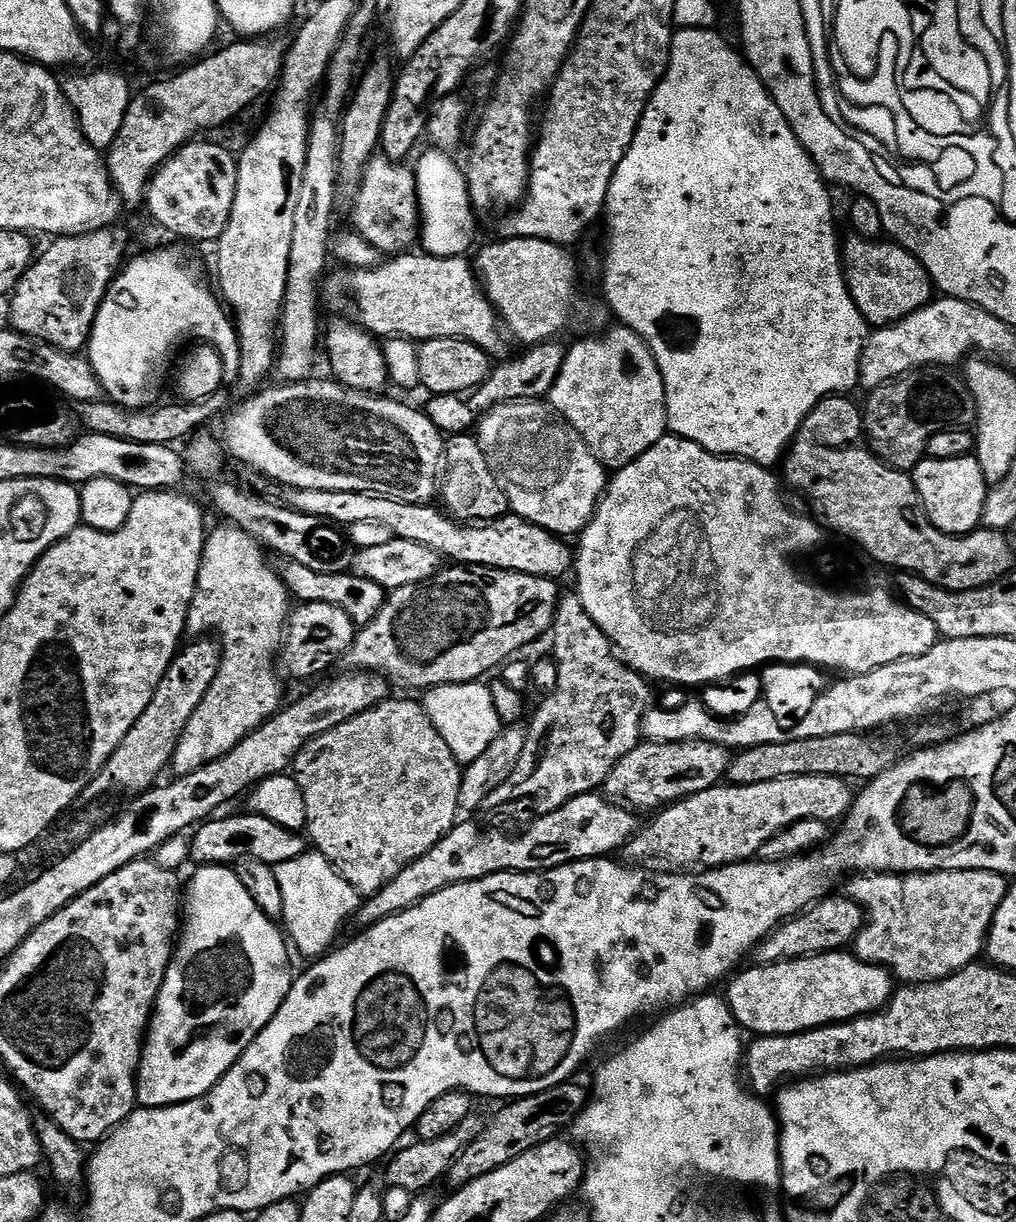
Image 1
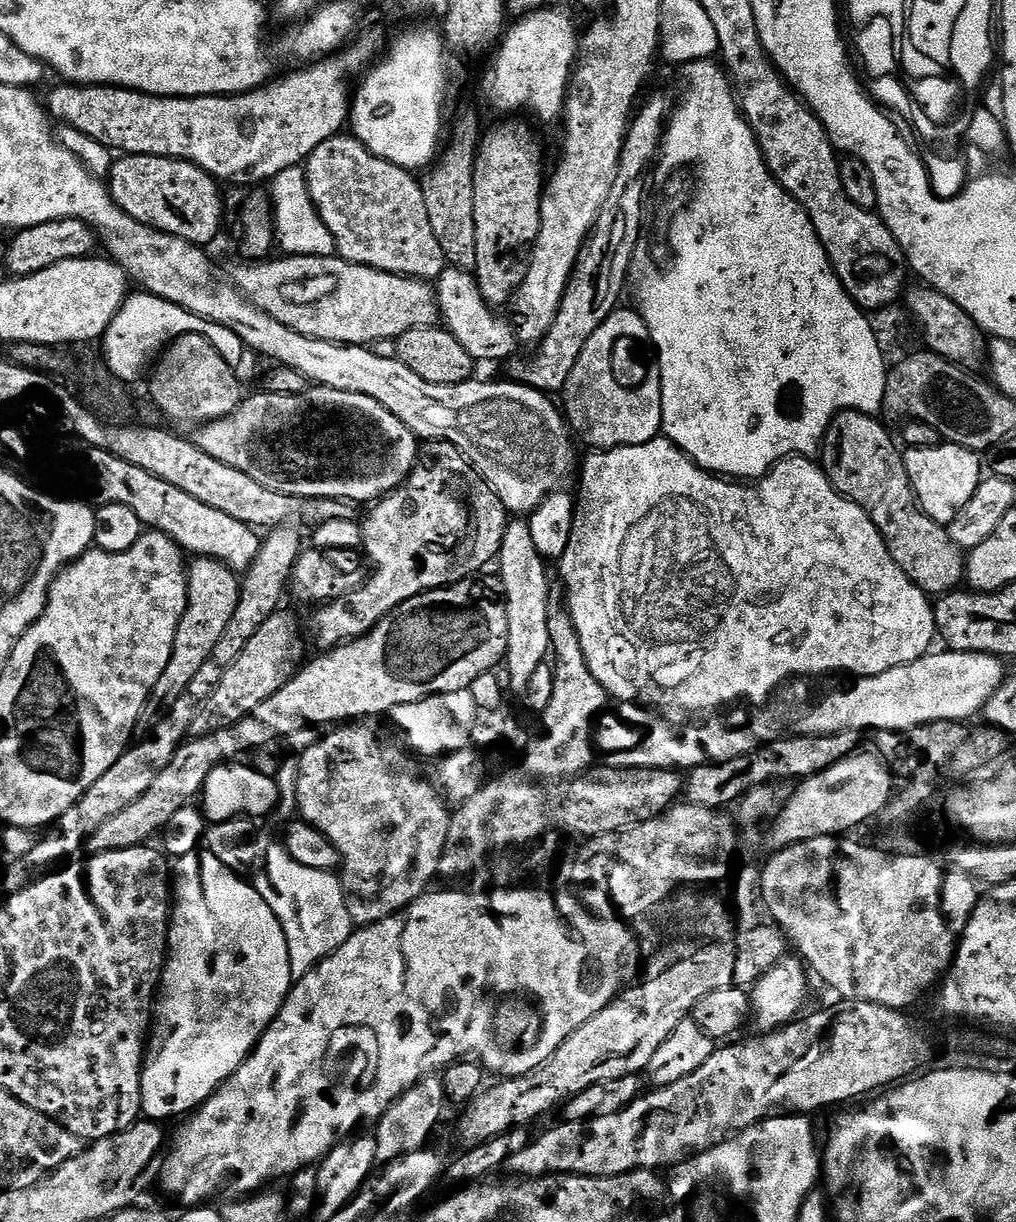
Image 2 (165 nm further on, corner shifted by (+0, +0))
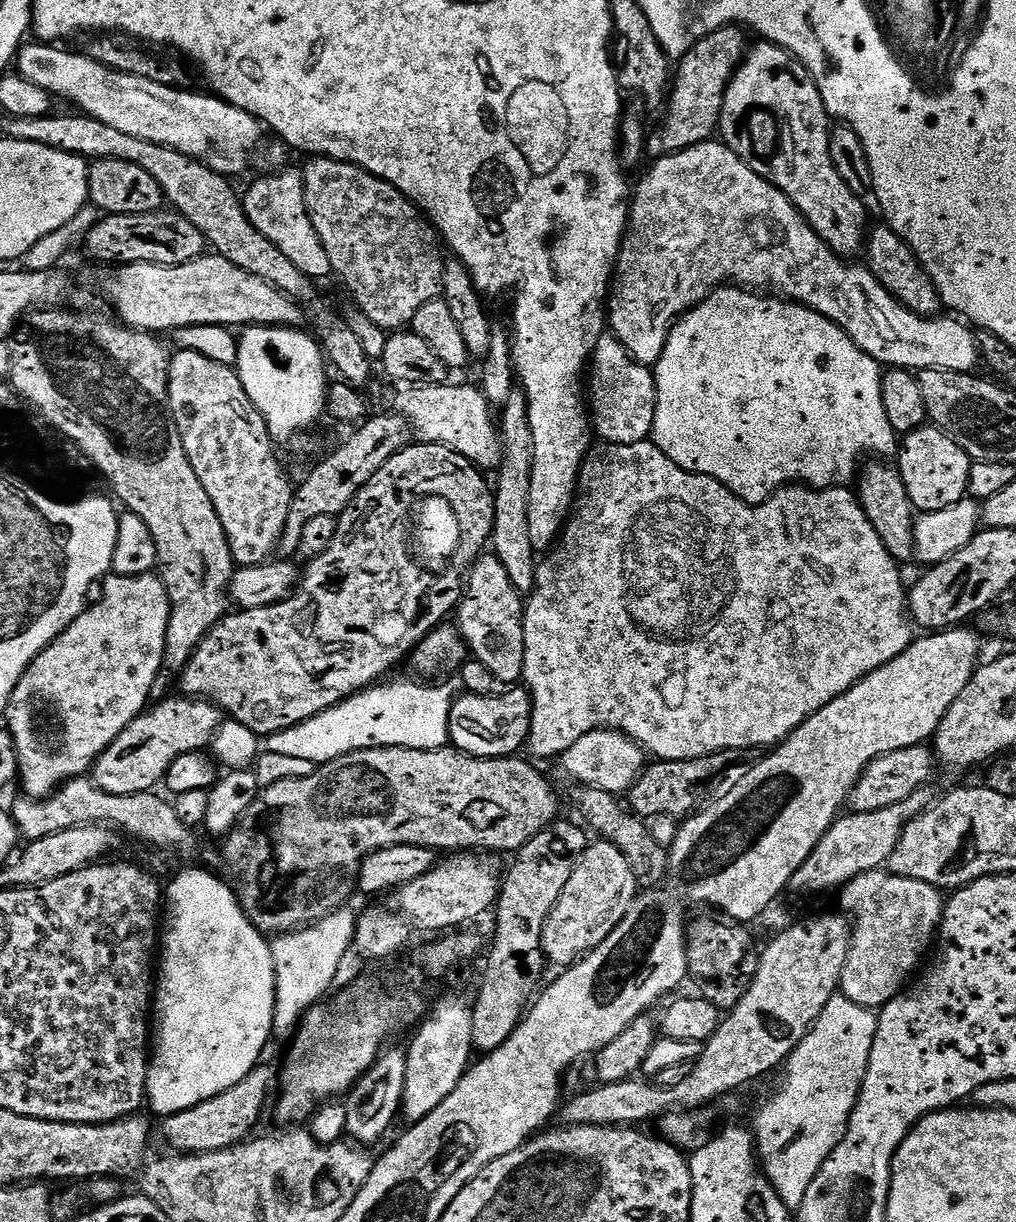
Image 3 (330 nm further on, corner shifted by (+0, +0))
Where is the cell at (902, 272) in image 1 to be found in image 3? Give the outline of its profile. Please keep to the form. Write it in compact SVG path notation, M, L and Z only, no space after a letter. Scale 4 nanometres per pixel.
M756 42L747 49L746 55L740 61L739 68L732 75L728 89L722 102L719 135L722 143L754 174L768 180L797 210L804 215L804 221L828 244L830 250L837 256L852 258L856 251L863 249L866 244L866 233L869 231L868 212L864 209L865 201L855 196L838 178L838 170L834 170L834 162L830 158L830 117L822 102L822 92L814 82L814 78L804 68L804 65L791 56L785 48L767 42Z

